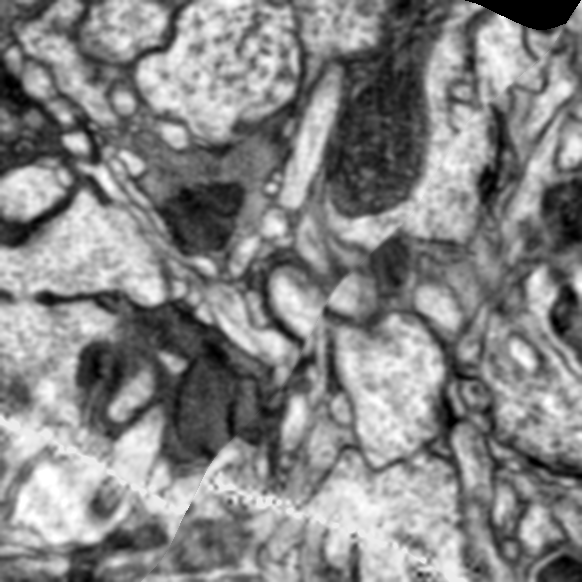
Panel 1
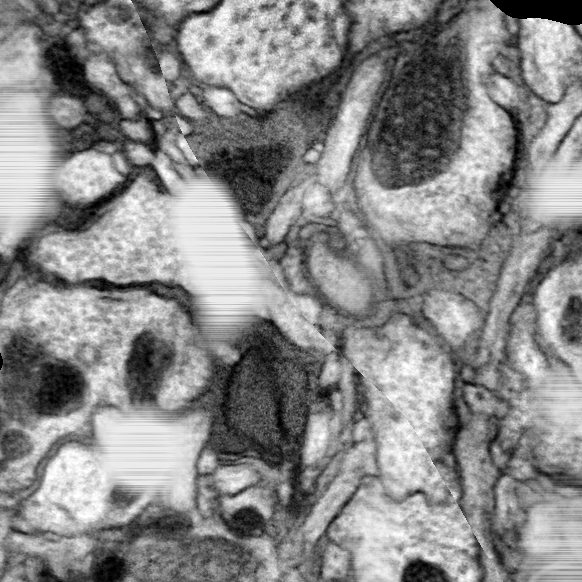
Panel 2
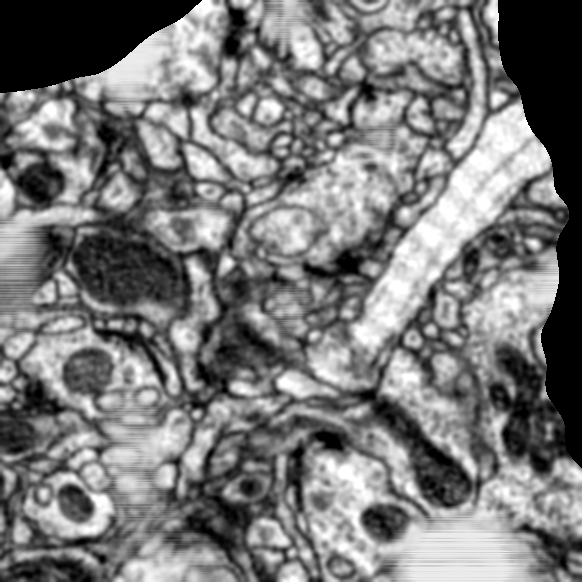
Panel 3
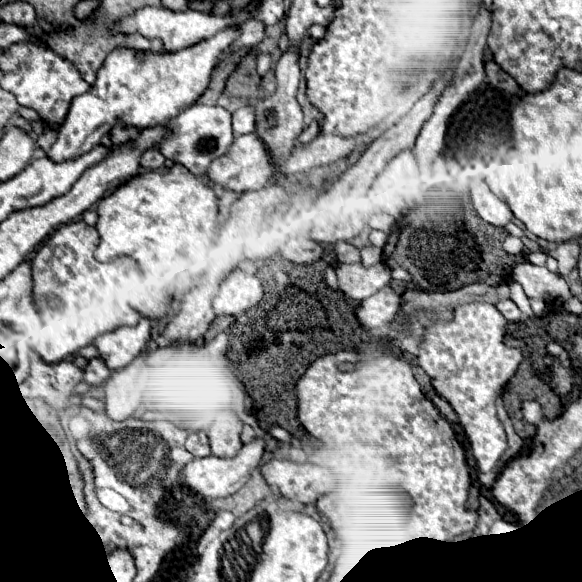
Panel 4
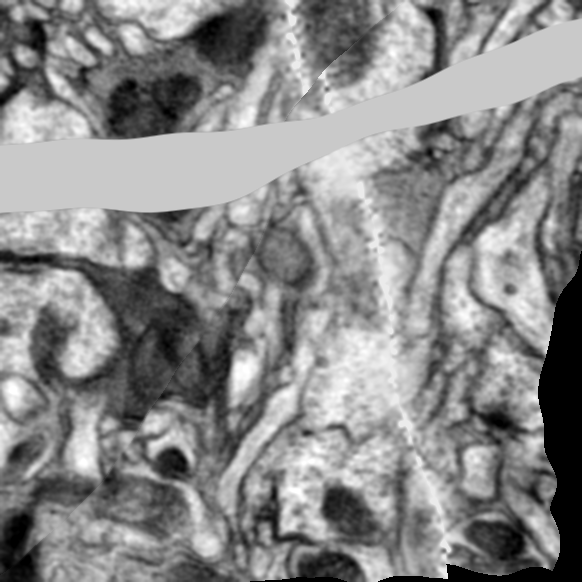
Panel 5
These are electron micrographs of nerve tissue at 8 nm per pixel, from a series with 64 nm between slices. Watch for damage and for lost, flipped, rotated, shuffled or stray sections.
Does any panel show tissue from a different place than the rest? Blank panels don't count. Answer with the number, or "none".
3

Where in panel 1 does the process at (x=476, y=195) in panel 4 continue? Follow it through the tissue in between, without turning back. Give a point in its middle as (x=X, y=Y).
(x=174, y=133)

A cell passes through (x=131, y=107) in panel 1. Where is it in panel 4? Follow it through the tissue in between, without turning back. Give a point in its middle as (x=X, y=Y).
(x=565, y=254)

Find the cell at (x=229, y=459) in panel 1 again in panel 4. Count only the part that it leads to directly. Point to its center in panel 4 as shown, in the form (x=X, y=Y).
(x=224, y=441)

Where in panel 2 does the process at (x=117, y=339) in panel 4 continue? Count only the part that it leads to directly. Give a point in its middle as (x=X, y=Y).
(x=335, y=562)

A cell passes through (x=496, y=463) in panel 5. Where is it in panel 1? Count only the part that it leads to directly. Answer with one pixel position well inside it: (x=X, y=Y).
(x=539, y=534)

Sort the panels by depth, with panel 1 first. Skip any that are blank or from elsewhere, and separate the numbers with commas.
1, 2, 5, 4

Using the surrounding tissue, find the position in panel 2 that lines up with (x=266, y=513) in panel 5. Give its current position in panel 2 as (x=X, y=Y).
(x=344, y=577)

